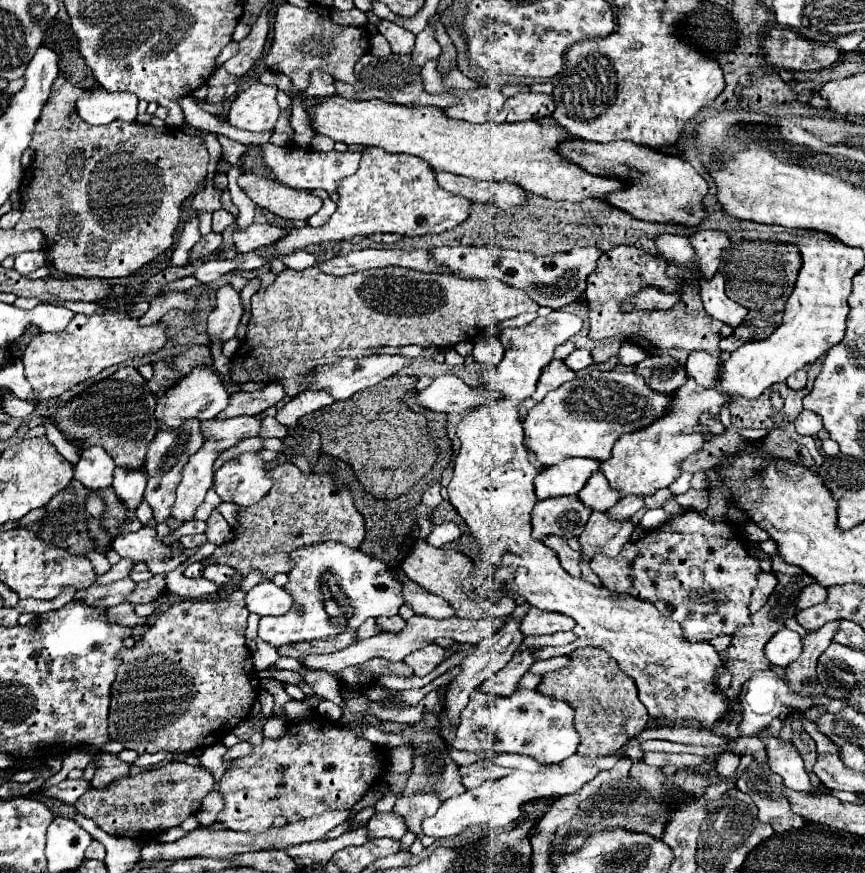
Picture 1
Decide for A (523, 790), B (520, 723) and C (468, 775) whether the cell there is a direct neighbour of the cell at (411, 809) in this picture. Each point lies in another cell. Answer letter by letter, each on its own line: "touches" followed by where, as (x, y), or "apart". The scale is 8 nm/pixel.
A: touches (428, 817)
B: apart
C: apart

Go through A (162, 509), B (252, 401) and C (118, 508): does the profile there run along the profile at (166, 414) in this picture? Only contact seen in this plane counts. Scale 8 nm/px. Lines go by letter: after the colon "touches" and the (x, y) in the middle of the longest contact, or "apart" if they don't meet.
A: touches (179, 426)
B: touches (225, 406)
C: apart

